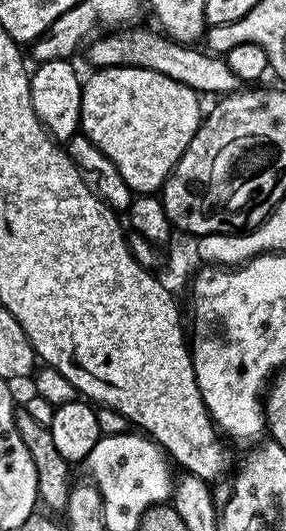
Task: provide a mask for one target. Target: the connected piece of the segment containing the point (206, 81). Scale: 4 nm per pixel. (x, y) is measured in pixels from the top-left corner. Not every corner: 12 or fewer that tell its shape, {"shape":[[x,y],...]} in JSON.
{"shape":[[159,32],[151,42],[100,36],[92,67],[140,66],[200,96],[240,89],[226,57]]}

